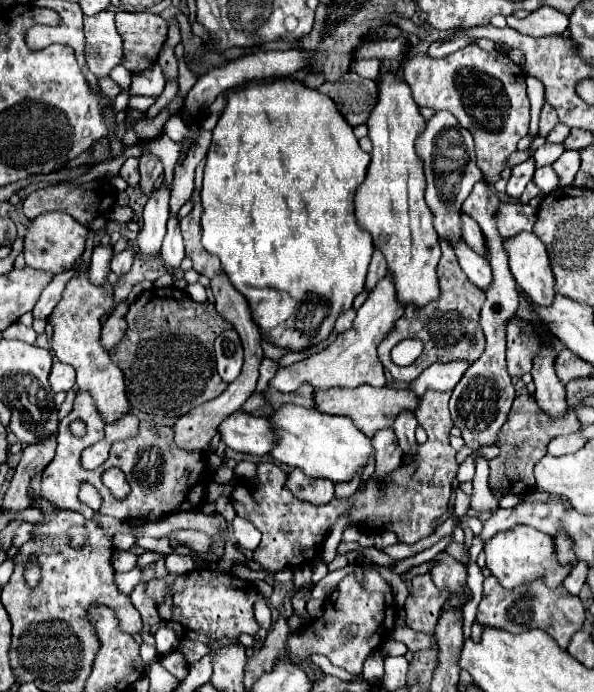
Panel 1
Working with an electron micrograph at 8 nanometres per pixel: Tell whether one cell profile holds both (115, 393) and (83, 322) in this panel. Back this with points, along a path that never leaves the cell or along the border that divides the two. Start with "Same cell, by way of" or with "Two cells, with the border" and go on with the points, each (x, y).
Same cell, by way of (87, 378)

